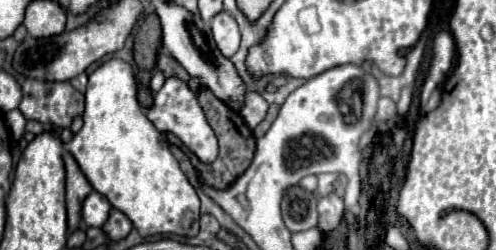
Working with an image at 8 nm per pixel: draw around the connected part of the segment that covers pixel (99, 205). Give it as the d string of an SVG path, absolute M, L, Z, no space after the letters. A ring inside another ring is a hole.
M91 191L83 203L83 221L91 227L101 227L111 211L111 203L97 191Z

